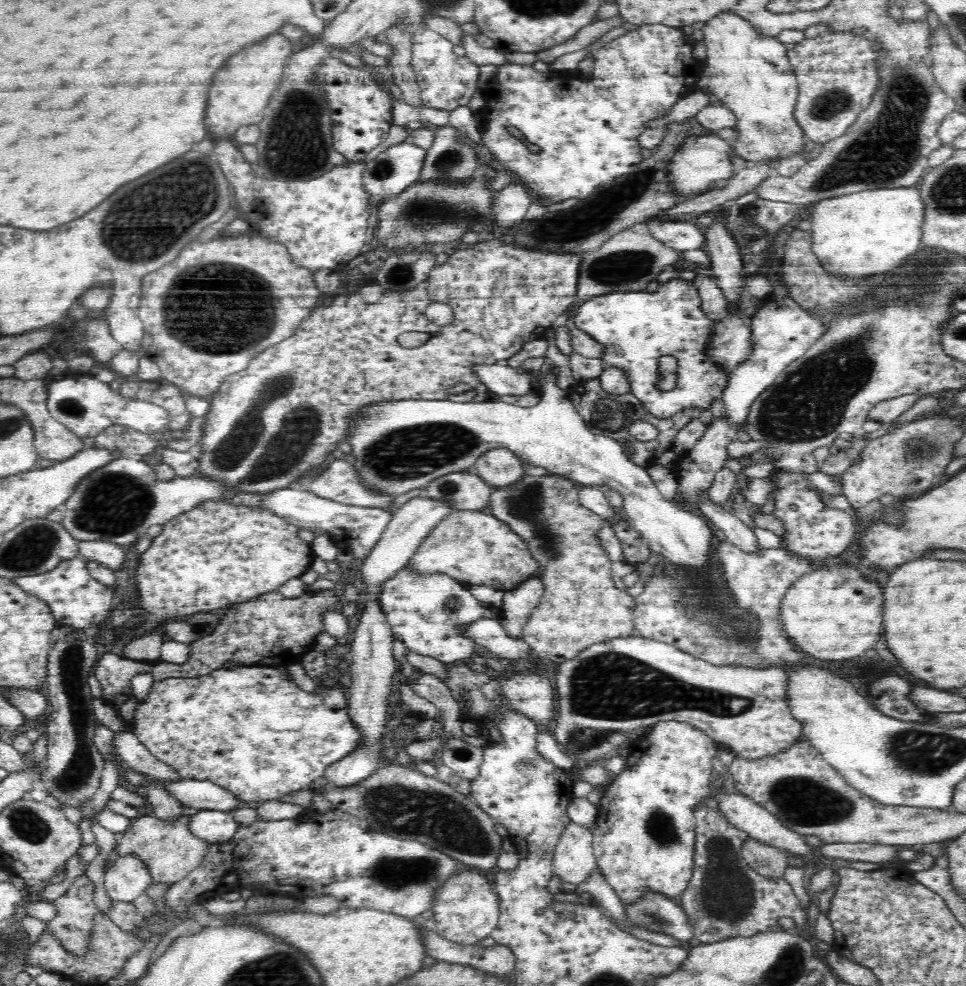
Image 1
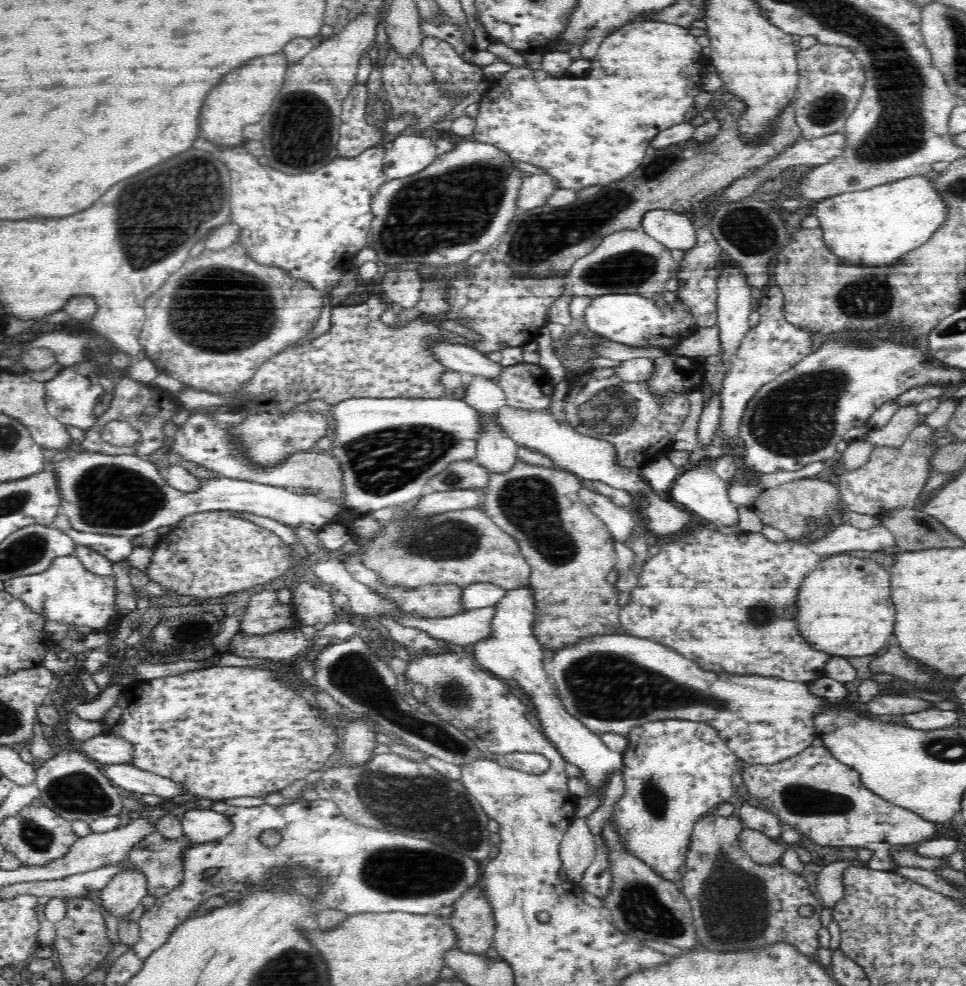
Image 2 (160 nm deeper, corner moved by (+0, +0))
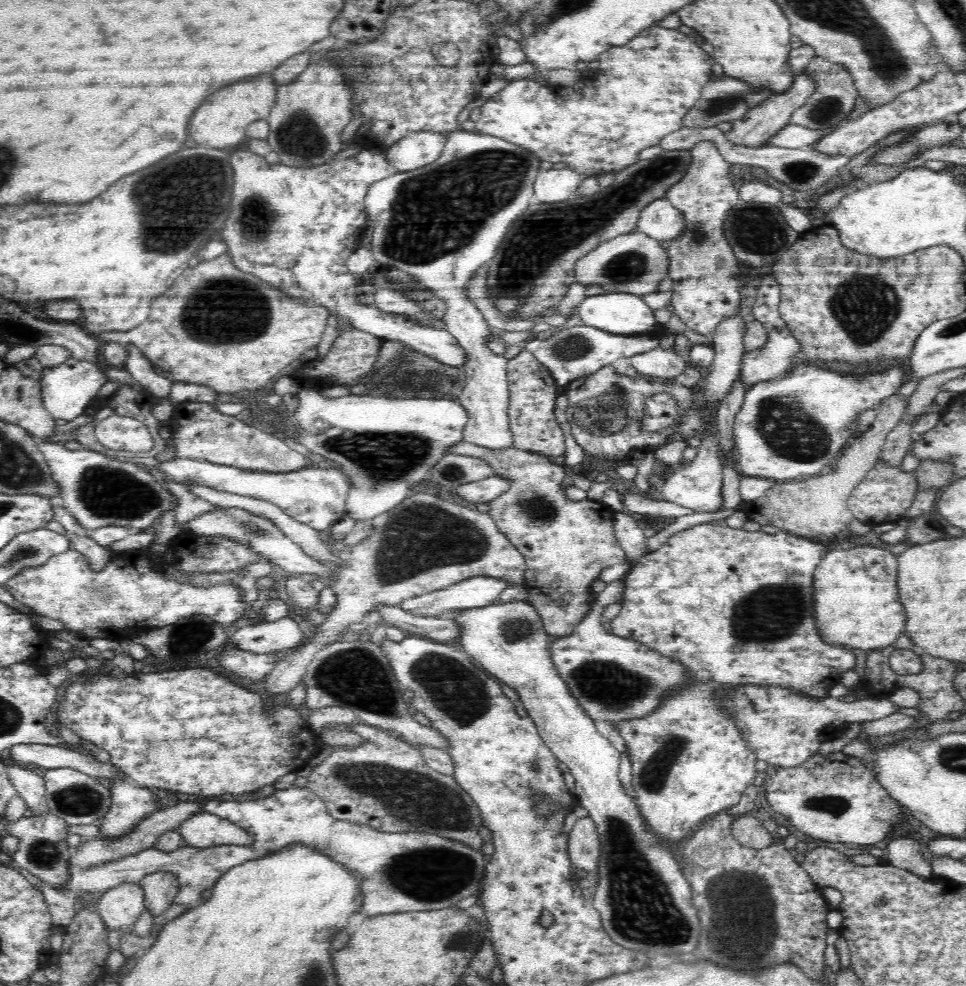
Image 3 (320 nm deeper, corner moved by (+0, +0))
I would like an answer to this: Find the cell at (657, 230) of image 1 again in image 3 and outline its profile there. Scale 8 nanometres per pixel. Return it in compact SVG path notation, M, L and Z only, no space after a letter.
M656 199L640 213L637 228L654 240L674 240L682 234L685 218L668 199Z

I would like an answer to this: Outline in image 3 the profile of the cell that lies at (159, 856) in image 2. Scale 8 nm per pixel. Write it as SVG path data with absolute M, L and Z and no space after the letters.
M158 872L146 876L138 884L145 892L145 909L157 917L166 912L179 892L177 877L170 872Z

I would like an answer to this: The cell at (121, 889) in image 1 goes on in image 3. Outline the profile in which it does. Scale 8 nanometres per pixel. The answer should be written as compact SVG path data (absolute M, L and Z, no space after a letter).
M138 883L120 884L99 894L94 907L108 930L121 928L123 932L130 932L145 910L145 892Z

